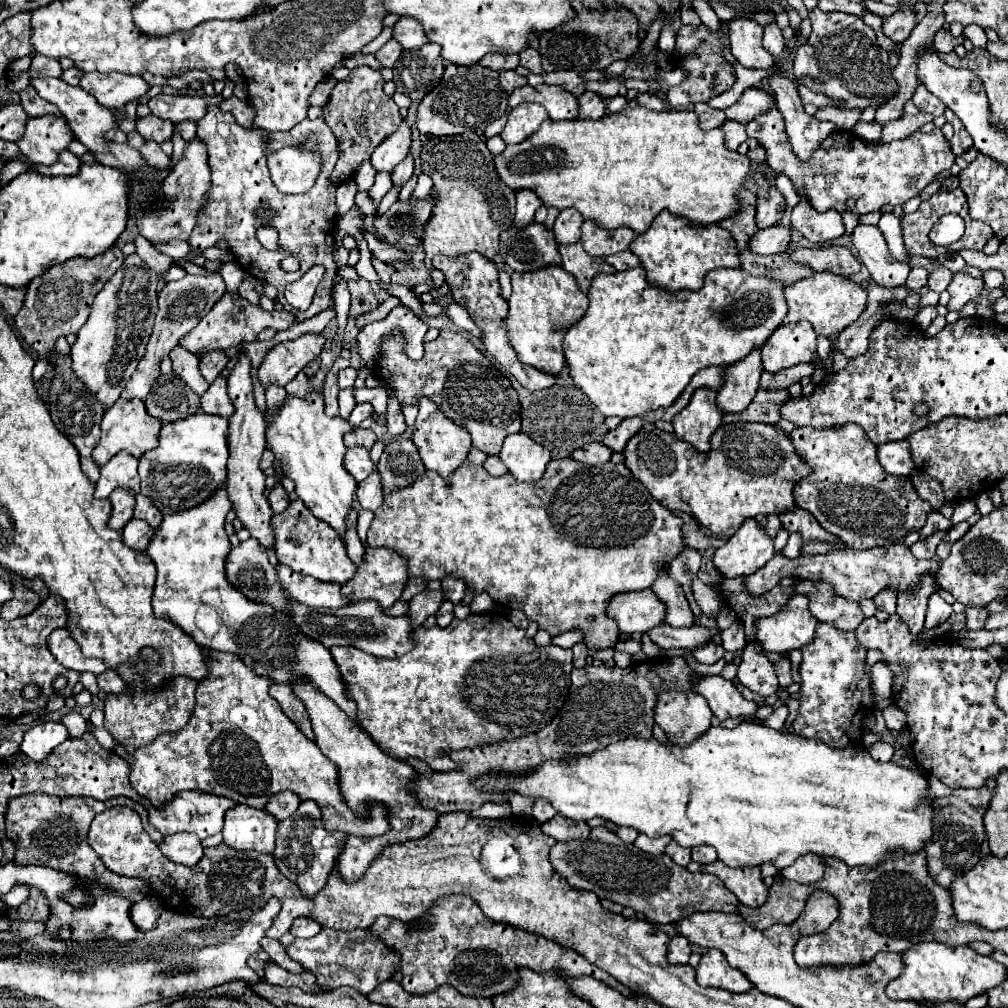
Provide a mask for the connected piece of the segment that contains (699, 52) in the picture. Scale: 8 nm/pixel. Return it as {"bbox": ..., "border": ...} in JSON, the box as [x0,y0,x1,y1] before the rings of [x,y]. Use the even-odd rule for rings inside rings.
{"bbox":[668,22,736,108],"border":[[[726,22],[720,24],[720,30],[722,34],[712,34],[710,28],[702,26],[702,28],[688,28],[688,26],[682,26],[678,32],[676,32],[676,52],[680,52],[684,58],[676,62],[676,66],[684,66],[688,70],[688,76],[682,84],[674,86],[668,90],[668,104],[674,106],[674,108],[684,108],[684,106],[692,106],[692,104],[698,104],[698,102],[708,102],[710,98],[722,94],[724,90],[732,88],[732,84],[736,82],[736,74],[734,74],[734,68],[730,62],[724,60],[722,56],[722,48],[728,44],[728,30],[726,30]]]}

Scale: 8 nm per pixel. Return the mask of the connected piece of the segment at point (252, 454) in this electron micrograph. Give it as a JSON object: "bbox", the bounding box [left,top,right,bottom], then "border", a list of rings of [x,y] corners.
{"bbox":[226,354,274,548],"border":[[[246,354],[240,356],[240,360],[236,362],[236,366],[232,368],[232,372],[228,376],[228,396],[236,408],[236,412],[228,418],[228,422],[230,422],[230,428],[228,428],[230,458],[228,458],[228,486],[226,486],[228,498],[232,502],[232,510],[236,512],[236,518],[244,524],[244,528],[250,532],[250,536],[256,538],[260,542],[260,546],[272,548],[274,546],[274,528],[272,528],[274,512],[270,510],[268,498],[264,496],[266,476],[258,468],[258,462],[260,462],[264,446],[266,446],[266,438],[264,438],[266,422],[254,404],[250,360]]]}

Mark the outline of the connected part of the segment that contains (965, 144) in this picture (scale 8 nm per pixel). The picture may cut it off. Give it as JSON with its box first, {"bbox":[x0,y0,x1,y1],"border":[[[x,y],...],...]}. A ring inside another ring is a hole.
{"bbox":[944,112,972,156],"border":[[[944,112],[944,116],[946,116],[946,120],[954,126],[954,138],[950,140],[950,148],[952,148],[952,154],[954,156],[960,156],[960,154],[964,154],[966,152],[966,148],[970,148],[972,146],[972,138],[968,136],[968,132],[966,132],[966,128],[964,128],[964,124],[960,124],[960,120],[956,120],[956,116],[952,116],[952,112]]]}

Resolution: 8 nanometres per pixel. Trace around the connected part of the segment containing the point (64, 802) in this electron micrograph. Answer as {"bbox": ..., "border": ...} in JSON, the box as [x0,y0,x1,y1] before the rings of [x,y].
{"bbox":[6,794,148,902],"border":[[[24,794],[10,800],[6,810],[6,836],[16,844],[14,862],[50,866],[66,874],[72,872],[78,876],[78,880],[100,882],[118,896],[130,902],[140,902],[148,894],[148,884],[110,872],[88,846],[90,824],[96,814],[104,812],[104,808],[110,808],[110,804],[92,798],[58,798],[50,794]]]}

